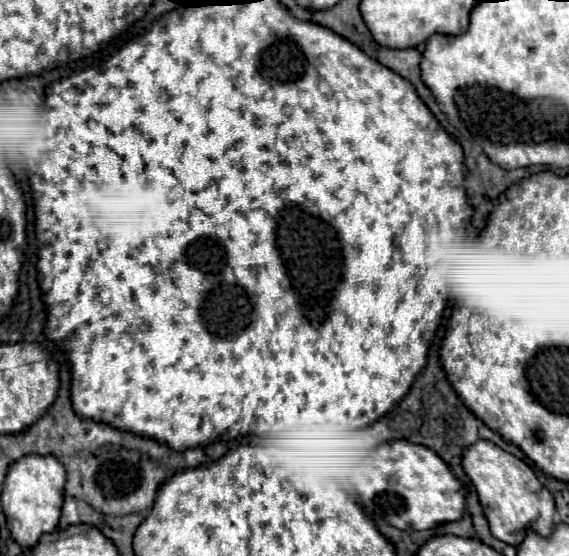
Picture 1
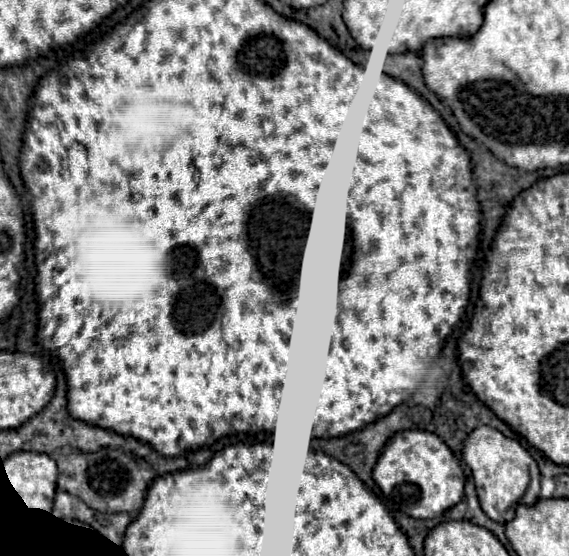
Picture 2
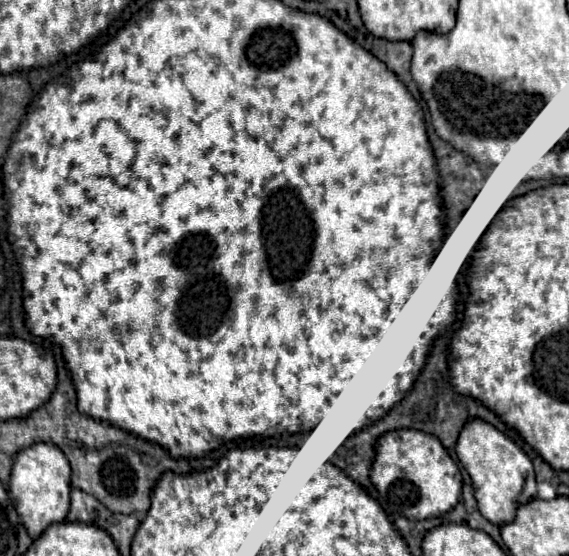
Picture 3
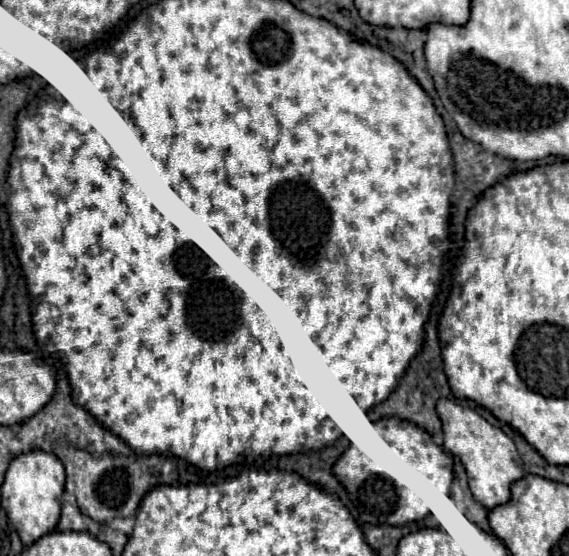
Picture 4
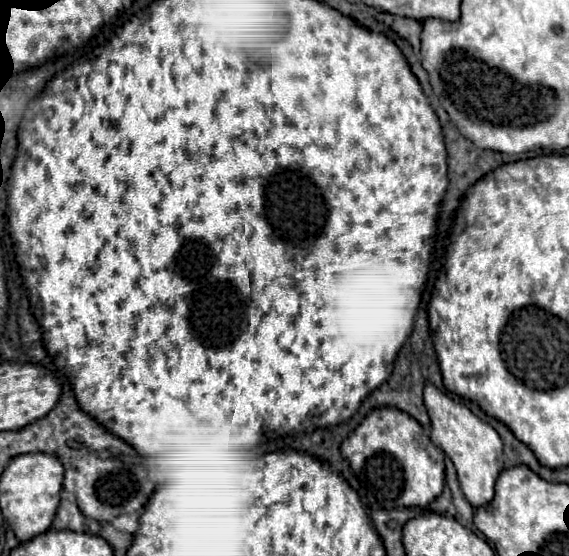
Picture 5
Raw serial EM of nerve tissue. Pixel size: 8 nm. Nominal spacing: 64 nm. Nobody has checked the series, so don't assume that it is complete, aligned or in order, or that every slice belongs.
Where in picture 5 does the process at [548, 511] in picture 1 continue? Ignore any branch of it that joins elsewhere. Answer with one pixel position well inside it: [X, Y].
[477, 452]

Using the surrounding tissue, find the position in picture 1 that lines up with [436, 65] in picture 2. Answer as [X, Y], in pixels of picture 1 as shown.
[431, 63]

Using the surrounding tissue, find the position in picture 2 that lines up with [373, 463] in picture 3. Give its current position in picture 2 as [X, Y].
[375, 462]

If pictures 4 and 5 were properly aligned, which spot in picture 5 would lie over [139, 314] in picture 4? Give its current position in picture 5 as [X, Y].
[144, 328]

